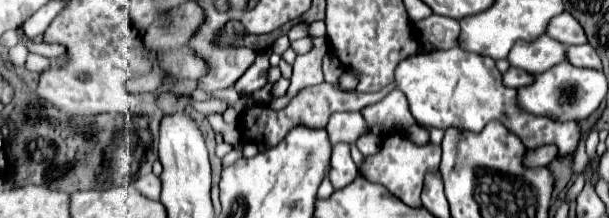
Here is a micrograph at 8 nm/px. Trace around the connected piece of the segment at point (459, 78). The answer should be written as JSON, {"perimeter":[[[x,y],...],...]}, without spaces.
{"perimeter":[[[461,48],[433,50],[425,54],[413,54],[399,62],[395,68],[395,86],[407,96],[413,118],[425,126],[449,128],[457,126],[463,130],[483,130],[485,122],[497,118],[511,132],[515,132],[525,146],[555,144],[559,156],[567,156],[577,148],[579,126],[577,122],[553,122],[543,116],[533,116],[517,108],[515,90],[505,88],[501,72],[495,68],[493,58],[467,52]]]}

